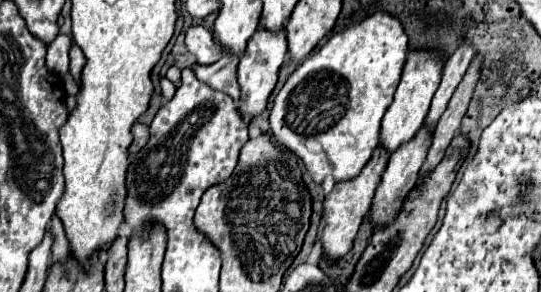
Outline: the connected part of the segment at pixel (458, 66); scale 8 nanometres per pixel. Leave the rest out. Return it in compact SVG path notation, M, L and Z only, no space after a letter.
M463 44L457 48L457 52L445 62L445 68L443 68L443 78L441 78L441 84L431 100L431 108L429 108L429 114L425 118L425 126L429 128L429 132L435 132L435 126L437 126L437 120L441 118L441 114L445 112L447 108L447 102L451 100L451 94L455 92L455 88L459 86L461 78L465 76L471 60L473 60L473 46L471 44Z

